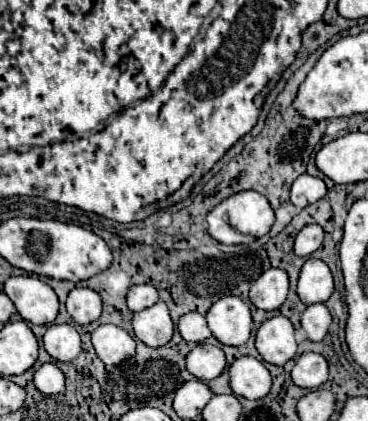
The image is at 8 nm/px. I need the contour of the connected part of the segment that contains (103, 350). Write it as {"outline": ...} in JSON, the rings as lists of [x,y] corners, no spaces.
{"outline":[[[99,325],[91,333],[91,343],[95,347],[97,357],[105,365],[119,365],[135,353],[135,341],[125,329],[117,325]]]}

